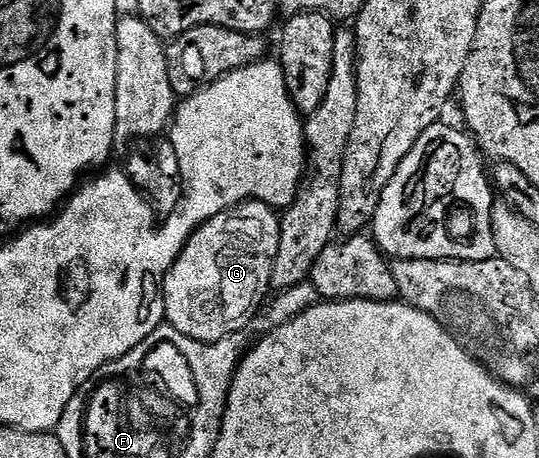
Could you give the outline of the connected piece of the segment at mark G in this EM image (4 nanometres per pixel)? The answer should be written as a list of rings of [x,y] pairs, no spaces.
[[[248,200],[203,223],[189,237],[179,259],[165,277],[165,321],[196,341],[210,343],[250,328],[271,293],[271,267],[279,251],[281,219],[278,210],[262,201]]]

